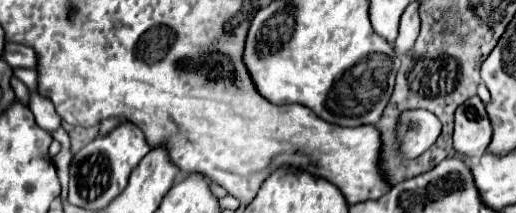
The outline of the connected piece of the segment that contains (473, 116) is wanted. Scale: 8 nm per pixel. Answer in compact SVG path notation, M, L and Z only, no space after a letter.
M479 96L465 100L455 110L455 132L453 148L457 154L467 158L479 158L485 154L487 144L491 142L491 124Z

